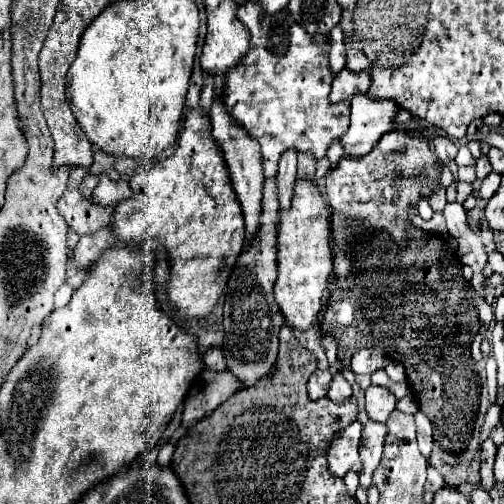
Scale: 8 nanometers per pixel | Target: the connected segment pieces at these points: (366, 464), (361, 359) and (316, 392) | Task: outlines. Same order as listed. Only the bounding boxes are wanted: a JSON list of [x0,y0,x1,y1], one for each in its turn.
[[359,420,387,488],[351,348,389,374],[309,370,333,400]]

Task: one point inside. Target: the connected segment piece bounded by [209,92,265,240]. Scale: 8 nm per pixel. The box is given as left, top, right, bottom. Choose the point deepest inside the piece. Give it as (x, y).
(243, 155)

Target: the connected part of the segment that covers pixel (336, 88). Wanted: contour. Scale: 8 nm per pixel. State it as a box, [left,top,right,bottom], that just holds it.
[331,68,371,102]

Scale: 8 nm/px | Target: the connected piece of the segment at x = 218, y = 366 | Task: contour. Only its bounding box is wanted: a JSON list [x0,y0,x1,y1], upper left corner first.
[203,348,227,372]

